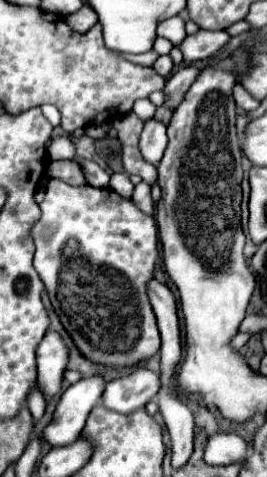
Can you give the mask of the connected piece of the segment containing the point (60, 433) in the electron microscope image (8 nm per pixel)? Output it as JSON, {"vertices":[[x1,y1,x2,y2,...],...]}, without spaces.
{"vertices":[[101,376,79,380,77,384,71,384,61,396,53,412,53,420,43,428,43,440,51,446,67,446,73,444,83,426,85,420,95,404,99,404,103,394,105,382]]}

